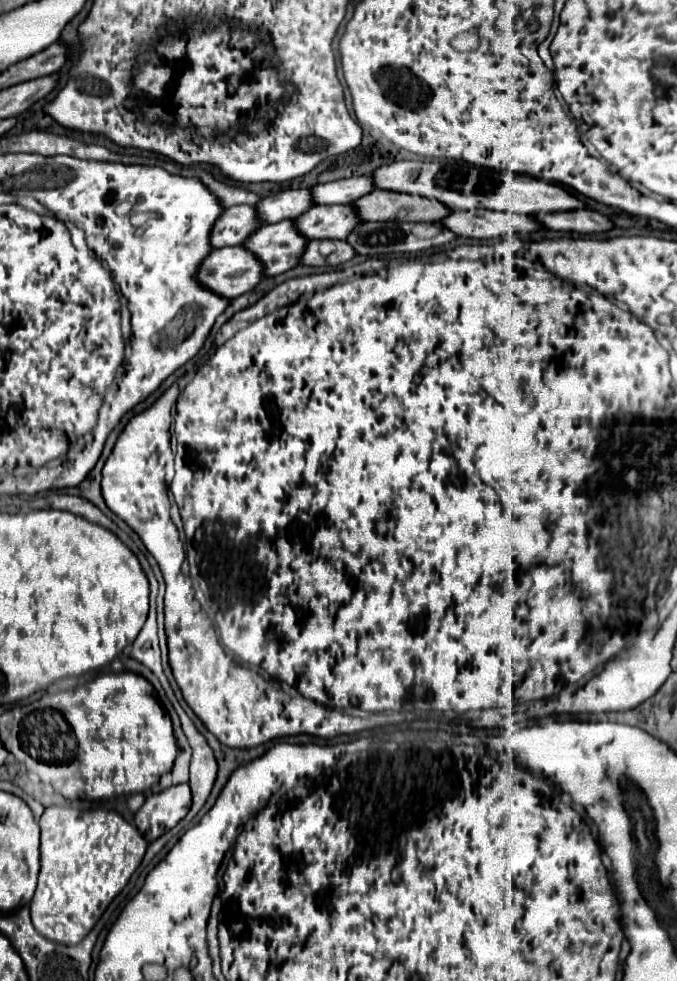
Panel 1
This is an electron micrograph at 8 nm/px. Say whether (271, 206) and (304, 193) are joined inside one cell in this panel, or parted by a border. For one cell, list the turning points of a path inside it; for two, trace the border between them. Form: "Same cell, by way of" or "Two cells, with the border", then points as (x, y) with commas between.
Same cell, by way of (289, 204)

